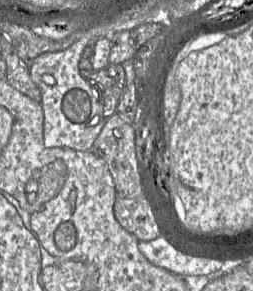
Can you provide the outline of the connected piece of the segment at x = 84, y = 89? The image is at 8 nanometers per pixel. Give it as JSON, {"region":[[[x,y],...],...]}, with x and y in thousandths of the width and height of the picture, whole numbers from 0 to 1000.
{"region":[[[320,124],[249,175],[154,189],[111,234],[123,275],[162,316],[178,505],[352,519],[411,433],[419,409],[407,399],[399,347],[372,302],[316,258],[312,244],[332,148],[336,127]]]}

